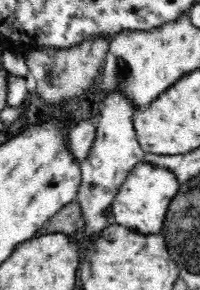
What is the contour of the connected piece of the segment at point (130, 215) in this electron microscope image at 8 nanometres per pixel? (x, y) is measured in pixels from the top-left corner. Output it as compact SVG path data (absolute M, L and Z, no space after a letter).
M144 161L136 164L114 195L110 208L113 212L112 221L146 234L160 232L165 223L170 202L176 196L181 183L174 172L162 166Z

